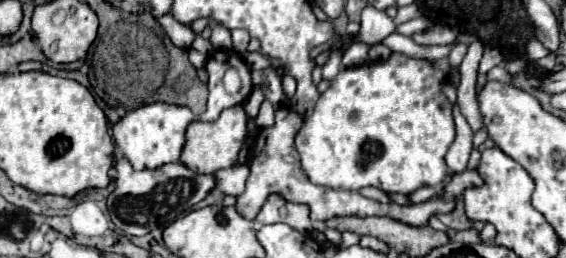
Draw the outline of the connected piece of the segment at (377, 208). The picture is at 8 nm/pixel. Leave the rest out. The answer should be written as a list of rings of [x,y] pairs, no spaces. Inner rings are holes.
[[[282,105],[276,111],[274,125],[272,127],[266,127],[262,131],[264,145],[262,145],[262,149],[258,153],[254,153],[246,161],[246,167],[250,169],[250,175],[248,175],[244,193],[236,197],[236,211],[240,211],[242,217],[254,219],[258,215],[258,211],[262,209],[262,205],[266,203],[268,195],[280,195],[282,199],[288,199],[292,203],[304,203],[304,205],[308,205],[310,207],[310,219],[312,221],[326,221],[326,219],[340,217],[340,215],[360,215],[360,217],[384,215],[384,217],[402,221],[406,225],[426,225],[428,219],[434,213],[448,213],[448,211],[452,211],[452,207],[454,207],[452,205],[452,199],[456,195],[460,195],[466,187],[472,187],[472,185],[480,185],[482,183],[478,171],[468,171],[466,169],[464,173],[458,173],[458,175],[452,177],[452,181],[444,187],[444,195],[442,197],[434,197],[434,199],[430,199],[426,203],[410,205],[410,207],[402,207],[402,205],[396,205],[396,203],[384,205],[384,203],[378,203],[378,201],[372,201],[372,199],[362,197],[358,191],[344,191],[344,189],[320,187],[320,185],[310,183],[310,179],[304,175],[304,171],[300,167],[300,155],[296,151],[294,137],[296,137],[296,131],[300,131],[302,123],[304,123],[304,119],[300,119],[300,115],[296,115],[296,109],[294,107]]]

